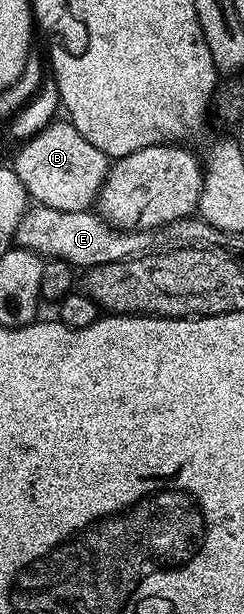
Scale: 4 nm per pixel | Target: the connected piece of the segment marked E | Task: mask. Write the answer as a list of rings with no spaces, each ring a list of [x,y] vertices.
[[[34,206],[22,216],[16,244],[43,258],[67,260],[75,269],[85,270],[104,266],[108,262],[147,256],[149,252],[160,252],[168,248],[220,248],[227,243],[225,240],[228,240],[227,233],[212,227],[201,218],[177,220],[152,232],[126,232],[122,228],[113,228],[94,210],[69,212]]]

